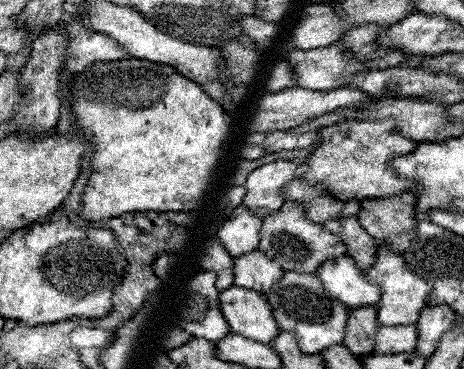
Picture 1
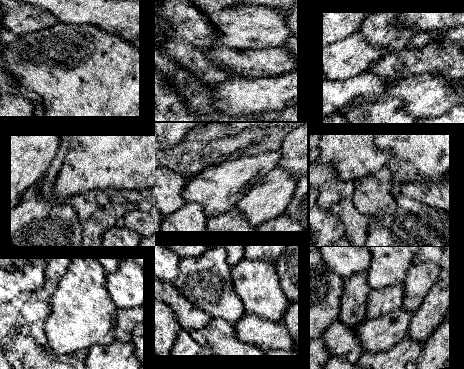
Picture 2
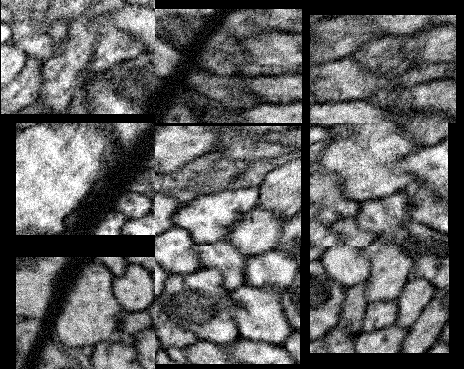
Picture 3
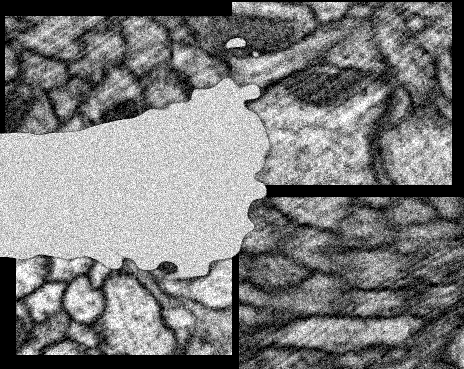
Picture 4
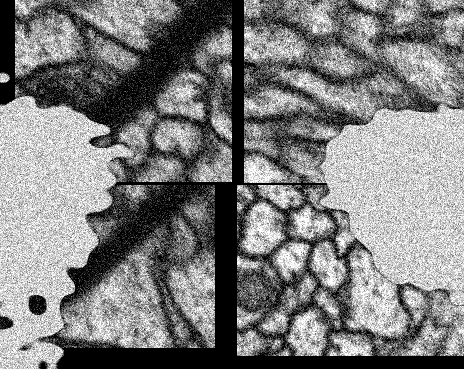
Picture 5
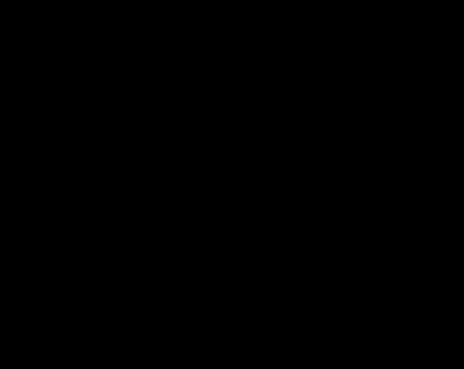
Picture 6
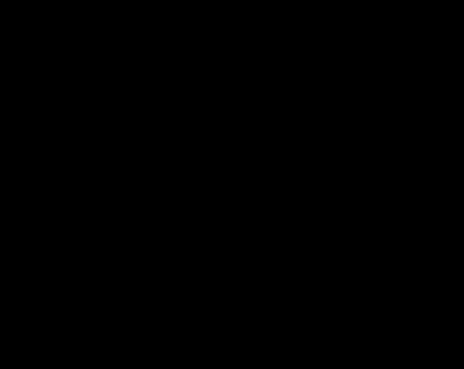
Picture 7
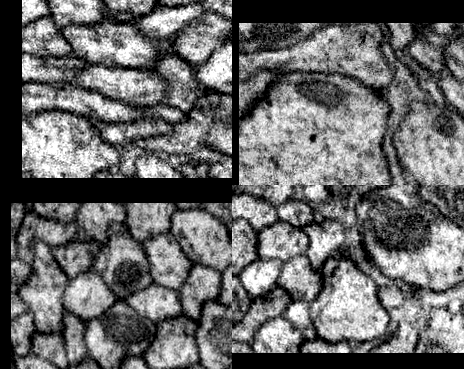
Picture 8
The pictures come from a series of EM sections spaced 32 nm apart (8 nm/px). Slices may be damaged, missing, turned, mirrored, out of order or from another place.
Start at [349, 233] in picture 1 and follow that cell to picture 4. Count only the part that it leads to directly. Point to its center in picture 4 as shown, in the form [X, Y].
[67, 101]

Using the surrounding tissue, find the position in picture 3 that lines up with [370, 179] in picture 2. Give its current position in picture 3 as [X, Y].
[378, 202]

